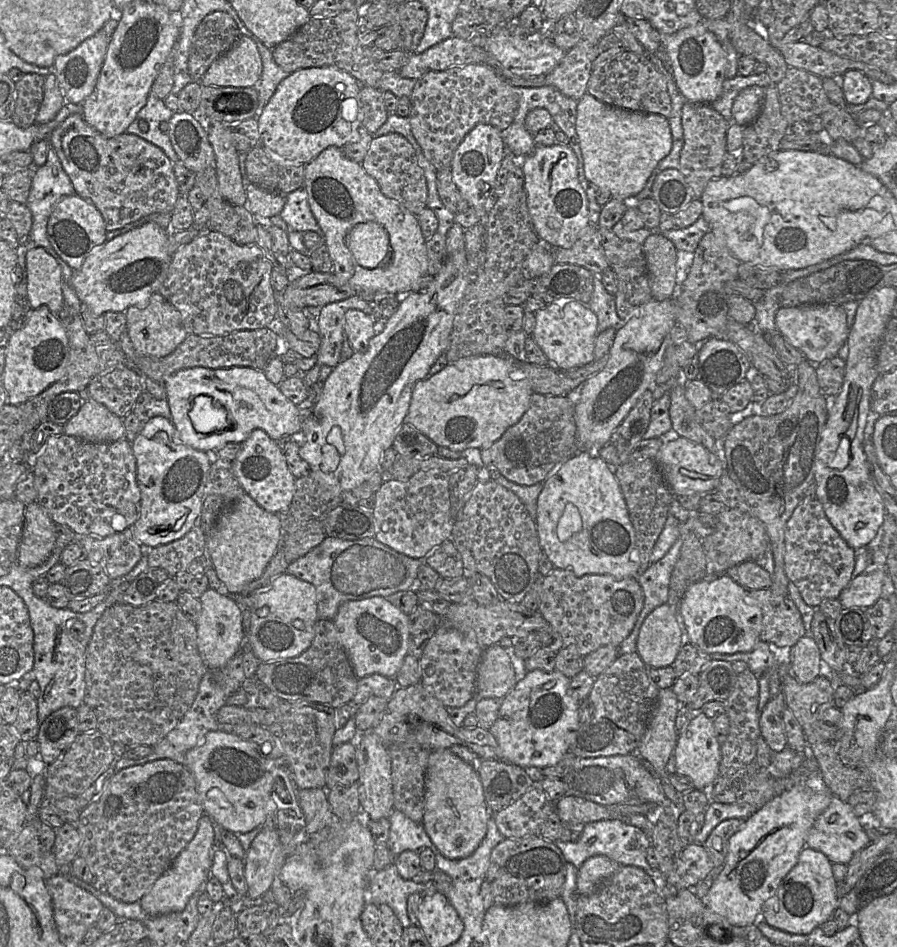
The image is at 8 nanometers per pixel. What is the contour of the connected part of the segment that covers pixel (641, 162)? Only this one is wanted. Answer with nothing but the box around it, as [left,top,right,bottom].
[576,93,672,199]

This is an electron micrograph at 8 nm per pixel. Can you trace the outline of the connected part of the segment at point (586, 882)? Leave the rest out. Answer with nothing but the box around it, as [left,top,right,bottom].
[577,855,617,895]

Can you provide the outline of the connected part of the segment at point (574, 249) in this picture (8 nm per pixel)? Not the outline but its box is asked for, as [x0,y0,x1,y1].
[553,225,609,274]

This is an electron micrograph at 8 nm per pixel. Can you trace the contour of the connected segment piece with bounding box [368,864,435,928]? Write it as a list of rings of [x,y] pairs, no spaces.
[[[390,864],[383,870],[373,872],[368,887],[368,901],[377,905],[387,904],[394,911],[403,928],[412,925],[407,913],[407,900],[413,893],[425,894],[434,892],[425,884],[412,879],[403,879],[396,866]]]

